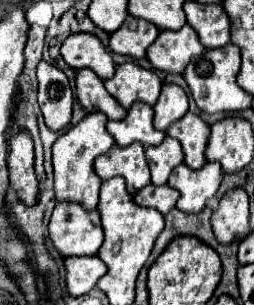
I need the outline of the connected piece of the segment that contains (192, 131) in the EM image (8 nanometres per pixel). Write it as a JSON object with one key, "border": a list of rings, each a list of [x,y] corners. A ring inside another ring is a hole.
{"border":[[[186,113],[174,127],[168,129],[168,135],[182,143],[186,165],[190,169],[202,169],[206,165],[206,147],[210,137],[210,127],[194,113]]]}

